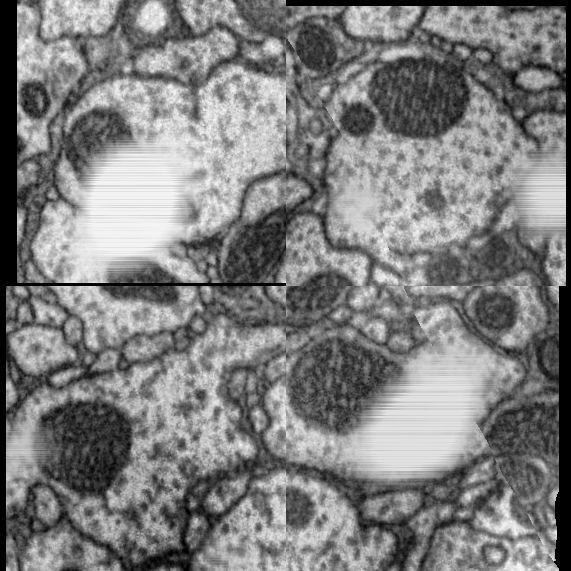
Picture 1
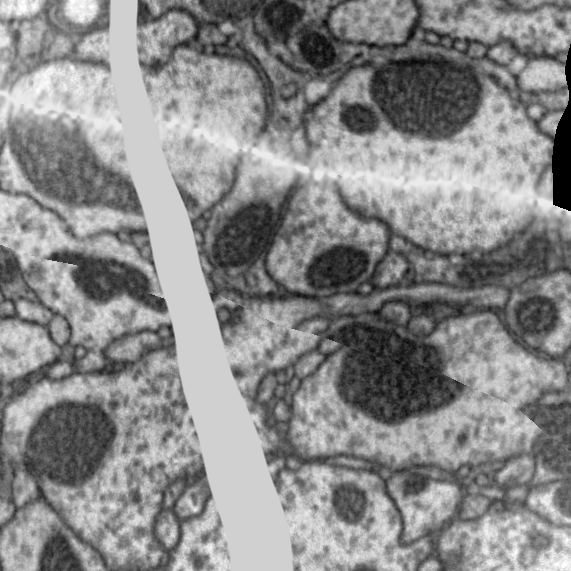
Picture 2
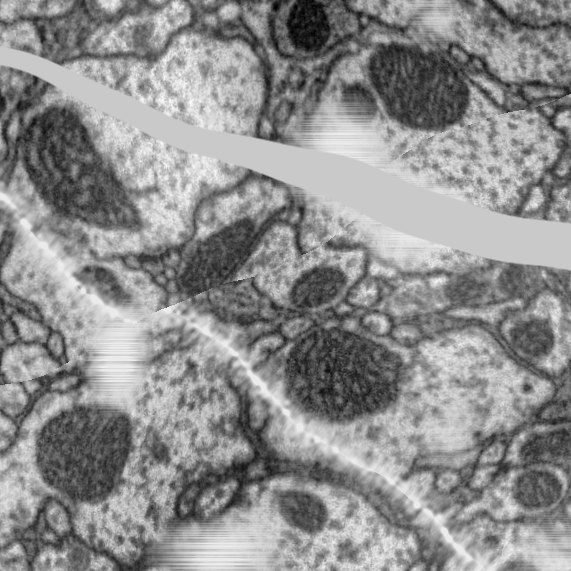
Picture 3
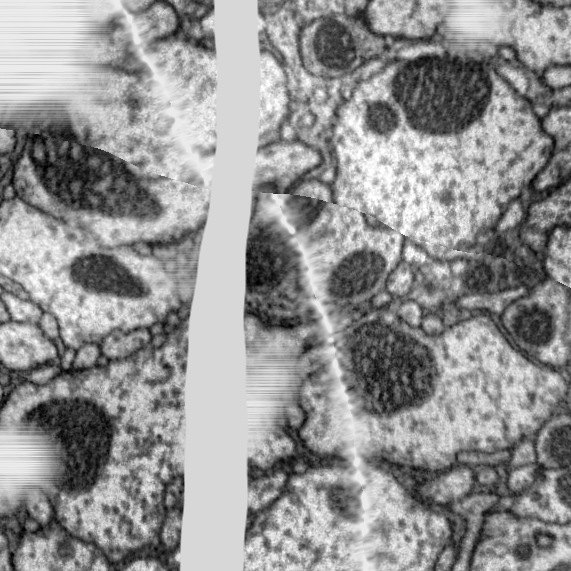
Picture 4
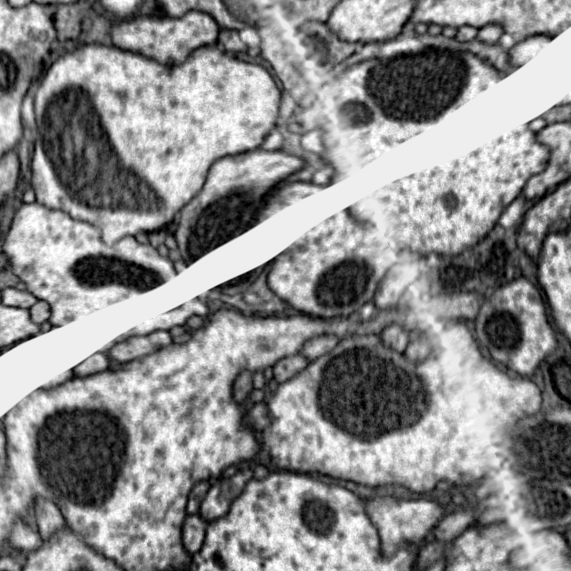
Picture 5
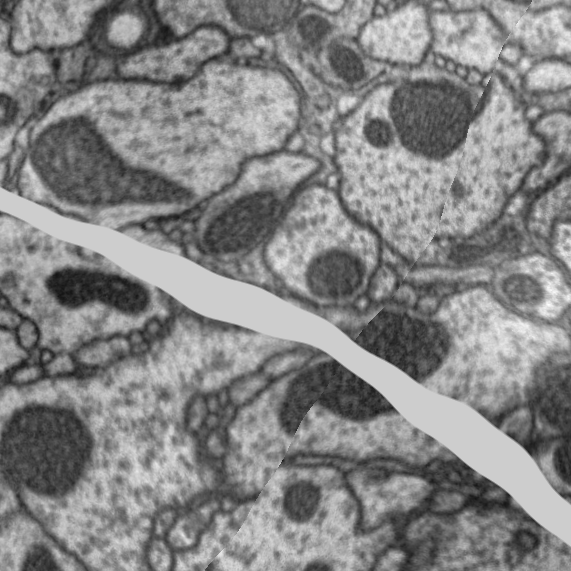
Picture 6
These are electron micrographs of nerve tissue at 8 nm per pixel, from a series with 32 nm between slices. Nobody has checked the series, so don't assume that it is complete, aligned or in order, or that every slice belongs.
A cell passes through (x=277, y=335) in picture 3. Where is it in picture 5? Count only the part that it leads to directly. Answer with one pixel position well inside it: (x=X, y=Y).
(x=285, y=369)

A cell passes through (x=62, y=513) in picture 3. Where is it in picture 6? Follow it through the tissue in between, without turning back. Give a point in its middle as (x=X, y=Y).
(x=7, y=502)

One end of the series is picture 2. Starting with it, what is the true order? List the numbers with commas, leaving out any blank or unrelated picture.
2, 6, 5, 1, 4, 3

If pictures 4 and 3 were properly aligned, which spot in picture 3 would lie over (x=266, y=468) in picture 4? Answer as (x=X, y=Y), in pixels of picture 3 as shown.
(x=220, y=474)

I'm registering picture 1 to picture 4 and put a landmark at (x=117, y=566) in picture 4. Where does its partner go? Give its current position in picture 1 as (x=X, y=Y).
(x=134, y=569)

